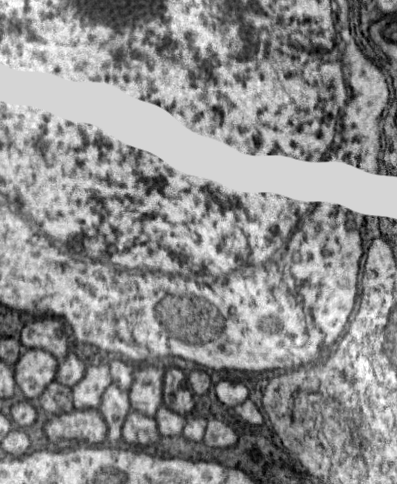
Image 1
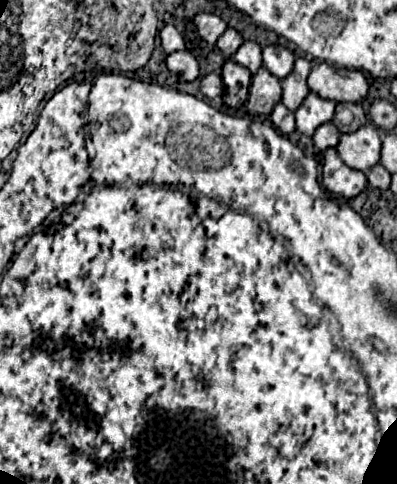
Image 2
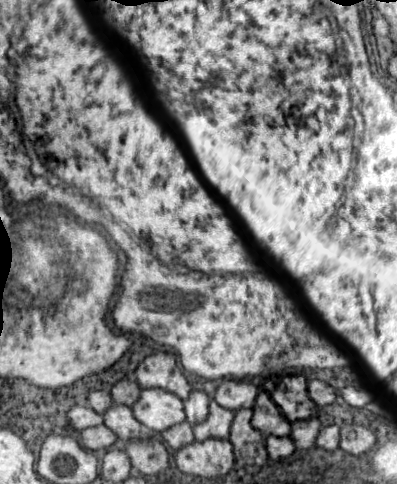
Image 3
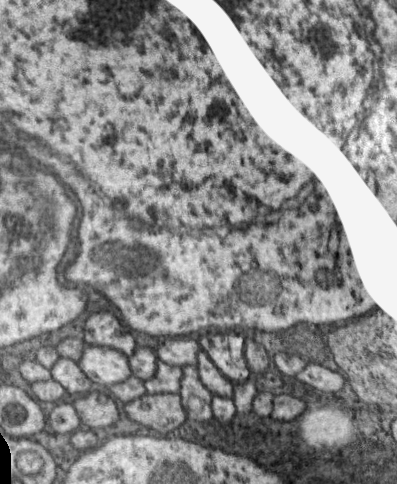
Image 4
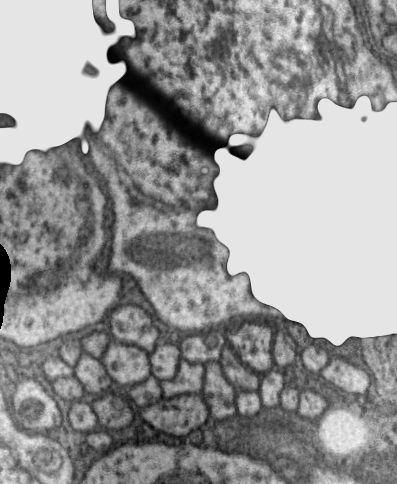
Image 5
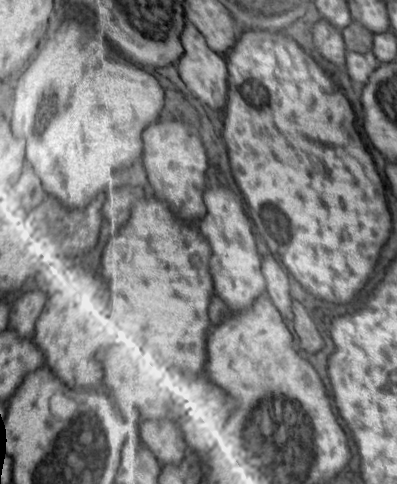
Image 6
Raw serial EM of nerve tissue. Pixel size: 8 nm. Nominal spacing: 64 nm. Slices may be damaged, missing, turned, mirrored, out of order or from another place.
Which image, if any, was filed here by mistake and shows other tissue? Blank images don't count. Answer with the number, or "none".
6

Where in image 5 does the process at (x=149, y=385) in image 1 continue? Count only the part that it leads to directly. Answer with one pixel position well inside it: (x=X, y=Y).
(x=234, y=370)

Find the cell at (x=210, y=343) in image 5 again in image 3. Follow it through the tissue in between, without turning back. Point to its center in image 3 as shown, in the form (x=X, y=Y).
(x=237, y=395)

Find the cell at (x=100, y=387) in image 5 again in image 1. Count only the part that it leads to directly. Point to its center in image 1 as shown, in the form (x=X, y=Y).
(x=0, y=381)

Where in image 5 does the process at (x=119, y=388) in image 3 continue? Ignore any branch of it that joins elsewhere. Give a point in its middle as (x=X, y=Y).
(x=96, y=344)

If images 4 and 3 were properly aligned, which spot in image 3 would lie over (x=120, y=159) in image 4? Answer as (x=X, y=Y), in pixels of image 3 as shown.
(x=164, y=210)

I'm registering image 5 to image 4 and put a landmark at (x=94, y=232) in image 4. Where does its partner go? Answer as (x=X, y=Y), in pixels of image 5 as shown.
(x=120, y=225)

